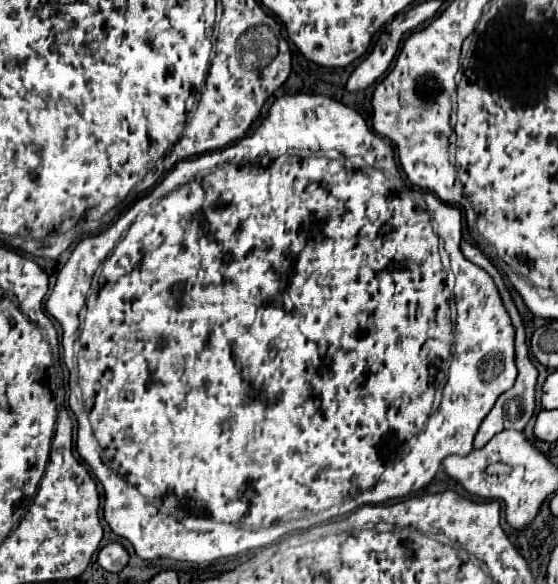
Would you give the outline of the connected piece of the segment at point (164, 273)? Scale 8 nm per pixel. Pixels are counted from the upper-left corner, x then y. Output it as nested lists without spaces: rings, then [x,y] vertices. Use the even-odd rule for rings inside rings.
[[[299,93],[299,95],[283,95],[283,97],[279,97],[279,99],[277,99],[277,101],[275,101],[275,103],[273,103],[273,107],[271,107],[271,109],[269,109],[269,115],[267,115],[267,119],[263,119],[263,123],[261,123],[261,125],[259,125],[259,127],[257,127],[257,129],[255,129],[255,131],[253,131],[253,133],[251,133],[251,135],[247,135],[247,137],[243,137],[243,139],[239,139],[239,141],[235,141],[235,143],[231,143],[231,145],[227,145],[227,147],[225,147],[225,149],[221,149],[221,151],[219,151],[219,153],[205,153],[205,155],[201,155],[201,157],[195,157],[195,159],[189,159],[189,161],[181,161],[181,163],[179,163],[179,165],[177,165],[177,167],[175,167],[175,169],[173,169],[173,171],[169,171],[169,175],[167,175],[167,177],[165,177],[165,179],[163,179],[163,181],[161,181],[161,183],[159,183],[159,185],[157,185],[157,187],[155,187],[155,189],[153,189],[153,191],[151,191],[151,193],[149,193],[149,195],[145,195],[145,197],[141,197],[141,199],[139,199],[139,201],[137,201],[137,203],[135,203],[135,205],[133,205],[133,207],[131,207],[131,209],[129,209],[129,211],[127,211],[127,213],[125,213],[125,215],[121,215],[121,217],[119,217],[119,219],[117,219],[117,221],[115,221],[115,223],[113,223],[113,225],[111,225],[111,227],[109,227],[109,229],[105,229],[105,231],[103,231],[103,233],[99,233],[99,235],[91,235],[91,237],[85,237],[85,239],[81,239],[81,241],[79,241],[79,243],[77,243],[77,247],[75,247],[75,249],[73,249],[73,253],[71,253],[71,257],[69,257],[69,259],[67,259],[67,263],[65,263],[65,265],[63,265],[63,267],[61,267],[61,271],[59,271],[59,275],[57,275],[57,283],[55,283],[55,287],[53,287],[53,293],[51,293],[51,295],[49,295],[49,299],[47,299],[47,303],[45,303],[45,309],[47,309],[47,313],[49,313],[49,315],[51,315],[51,317],[55,317],[55,319],[57,319],[57,321],[59,321],[59,325],[61,325],[61,329],[63,329],[63,341],[61,341],[61,345],[63,345],[63,349],[65,349],[65,357],[63,357],[63,359],[65,359],[65,363],[73,363],[73,359],[75,359],[75,353],[73,353],[73,343],[75,343],[75,341],[77,341],[77,338],[78,338],[78,335],[79,335],[79,332],[80,332],[80,330],[79,330],[79,329],[80,329],[80,328],[81,328],[81,326],[82,326],[82,324],[83,324],[83,322],[84,322],[84,318],[85,318],[85,321],[87,321],[87,315],[86,315],[86,311],[89,311],[89,313],[91,313],[91,311],[97,311],[97,313],[99,313],[99,311],[105,311],[105,313],[107,313],[107,329],[105,329],[105,327],[99,327],[99,325],[97,325],[97,327],[95,327],[95,331],[93,331],[93,327],[91,327],[91,329],[89,329],[89,331],[91,331],[91,333],[87,333],[87,335],[85,335],[85,331],[83,331],[83,335],[81,335],[81,345],[83,345],[83,347],[81,347],[81,351],[79,351],[79,355],[77,355],[77,361],[79,361],[79,387],[81,387],[81,393],[83,393],[83,397],[81,397],[81,399],[83,399],[83,407],[85,407],[85,411],[87,411],[87,415],[83,415],[83,417],[77,417],[77,423],[79,423],[79,421],[87,421],[87,417],[89,417],[89,425],[79,425],[79,431],[77,431],[77,451],[79,451],[79,455],[81,455],[81,459],[83,459],[83,461],[85,461],[85,463],[87,463],[87,465],[89,465],[89,467],[91,467],[91,471],[93,471],[93,473],[95,473],[95,477],[97,477],[97,479],[99,479],[99,481],[101,481],[101,485],[103,485],[103,489],[105,489],[105,507],[103,507],[103,517],[105,517],[105,521],[107,521],[107,523],[109,523],[109,527],[111,527],[111,529],[113,529],[113,533],[115,533],[115,535],[119,535],[119,537],[123,537],[123,539],[127,539],[127,541],[129,541],[129,543],[131,543],[131,545],[133,545],[133,549],[135,549],[135,553],[137,553],[137,555],[139,555],[139,557],[141,557],[141,559],[145,559],[145,561],[153,561],[153,559],[161,559],[161,557],[165,557],[165,559],[175,559],[175,561],[189,561],[189,563],[197,563],[197,565],[201,565],[201,563],[215,563],[215,561],[217,561],[217,559],[223,559],[223,557],[233,557],[233,555],[239,555],[239,553],[247,553],[247,551],[253,551],[253,549],[259,549],[259,547],[267,547],[267,545],[271,545],[271,543],[276,543],[276,542],[278,542],[278,541],[279,541],[279,540],[280,540],[280,539],[281,539],[281,538],[282,538],[282,537],[283,537],[283,536],[285,536],[285,535],[287,535],[287,534],[290,534],[290,533],[292,533],[292,532],[294,532],[294,531],[299,531],[299,529],[309,529],[309,527],[312,527],[312,526],[314,526],[314,525],[316,525],[316,524],[319,524],[319,523],[320,523],[320,522],[321,522],[321,523],[323,523],[323,522],[325,522],[325,521],[329,521],[329,520],[333,520],[333,519],[336,519],[336,518],[338,518],[338,517],[342,517],[342,515],[343,515],[343,516],[347,516],[347,515],[348,515],[348,514],[350,514],[350,511],[351,511],[351,513],[352,513],[352,512],[353,512],[353,511],[354,511],[354,510],[356,510],[356,509],[357,509],[357,508],[358,508],[358,507],[361,507],[361,506],[362,506],[362,505],[371,505],[371,503],[385,503],[385,501],[389,501],[389,499],[396,499],[396,498],[402,498],[402,497],[405,497],[405,496],[407,496],[407,495],[410,495],[410,494],[411,494],[411,493],[413,493],[413,492],[417,492],[417,491],[419,491],[419,490],[421,490],[421,489],[423,489],[423,488],[425,488],[425,487],[427,487],[427,485],[429,485],[429,483],[431,483],[431,481],[432,481],[432,480],[433,480],[433,477],[435,477],[435,473],[437,473],[437,471],[439,471],[439,467],[441,467],[441,461],[443,461],[443,459],[445,459],[445,457],[447,457],[447,455],[469,455],[469,453],[471,453],[471,449],[473,449],[473,437],[475,437],[475,433],[477,433],[477,429],[479,429],[479,425],[481,425],[481,421],[483,421],[483,419],[485,419],[485,417],[487,417],[487,413],[489,413],[489,411],[491,411],[491,409],[493,409],[493,405],[495,405],[495,401],[497,401],[497,397],[499,397],[499,395],[501,395],[501,393],[505,393],[505,391],[509,391],[509,389],[511,389],[511,387],[513,387],[513,383],[515,383],[515,377],[517,377],[517,367],[515,367],[515,329],[513,329],[513,323],[511,323],[511,319],[509,319],[509,315],[507,315],[507,309],[505,309],[505,305],[503,305],[503,301],[501,301],[501,295],[499,295],[499,293],[497,293],[497,285],[495,285],[495,283],[493,283],[493,277],[491,277],[491,275],[489,275],[489,273],[485,273],[485,271],[481,271],[481,269],[479,269],[479,267],[477,267],[477,265],[473,265],[473,263],[471,263],[471,261],[467,261],[467,259],[465,259],[465,257],[463,257],[463,253],[461,253],[461,248],[460,248],[460,245],[461,245],[461,241],[462,241],[462,213],[461,213],[461,211],[460,211],[460,209],[457,209],[457,207],[451,207],[451,205],[445,205],[445,203],[441,203],[441,201],[439,201],[439,199],[437,199],[437,197],[435,197],[435,195],[431,195],[431,193],[427,193],[427,191],[421,191],[421,193],[419,193],[419,197],[421,197],[421,199],[423,199],[423,201],[425,201],[425,207],[423,207],[423,213],[421,213],[421,205],[417,205],[417,203],[415,203],[415,201],[413,201],[413,199],[411,199],[411,197],[409,197],[409,195],[407,195],[407,187],[405,187],[405,183],[403,183],[403,179],[401,179],[401,173],[399,173],[399,169],[397,169],[397,163],[395,163],[395,155],[393,155],[393,147],[391,147],[391,143],[385,143],[385,139],[381,139],[381,137],[379,137],[379,135],[377,135],[377,133],[373,133],[373,131],[369,131],[369,125],[367,125],[367,123],[365,123],[365,119],[363,119],[363,117],[361,117],[361,115],[359,115],[359,113],[357,113],[357,111],[353,111],[353,109],[349,109],[349,107],[347,107],[347,105],[343,105],[343,103],[337,103],[337,101],[335,101],[335,99],[329,99],[329,97],[325,97],[325,95],[303,95],[303,93]],[[333,149],[337,149],[337,155],[335,155],[335,157],[337,157],[337,159],[333,159],[333,155],[329,155],[329,153],[331,153],[331,151],[333,151]],[[429,217],[433,217],[433,221],[435,221],[435,223],[437,223],[437,225],[439,225],[439,229],[437,229],[437,233],[439,233],[439,237],[441,237],[441,239],[443,239],[443,241],[445,241],[445,251],[447,251],[447,253],[449,253],[449,257],[451,257],[451,269],[453,269],[453,273],[455,273],[455,303],[457,303],[457,325],[455,325],[455,355],[453,355],[453,363],[451,363],[451,369],[449,369],[449,379],[447,379],[447,383],[445,383],[445,389],[443,389],[443,399],[441,399],[441,405],[439,405],[439,407],[437,407],[437,411],[435,411],[435,413],[433,413],[433,415],[431,415],[431,417],[429,417],[429,413],[431,413],[431,403],[433,403],[433,397],[435,397],[435,391],[437,391],[437,387],[439,387],[439,383],[441,383],[441,381],[443,381],[443,377],[445,377],[445,365],[447,365],[447,355],[449,355],[449,349],[451,349],[451,343],[453,343],[453,325],[451,325],[451,317],[449,317],[449,299],[447,299],[447,289],[445,289],[445,269],[443,269],[443,265],[441,265],[441,259],[439,259],[439,249],[437,249],[437,243],[439,243],[439,239],[437,239],[437,235],[435,235],[435,233],[433,233],[433,229],[431,229],[431,219],[429,219]],[[99,267],[101,267],[101,277],[103,277],[103,283],[101,283],[101,287],[99,287],[99,291],[93,291],[93,293],[91,293],[91,295],[89,295],[89,297],[87,297],[87,291],[89,291],[89,287],[91,287],[91,281],[93,281],[93,275],[95,275],[95,271],[97,271],[97,269],[99,269]],[[407,441],[409,441],[409,447],[407,447],[407,453],[405,453],[405,455],[403,455],[403,459],[401,459],[401,461],[399,461],[399,465],[393,465],[393,467],[391,467],[391,469],[389,469],[389,471],[385,471],[385,467],[387,467],[387,465],[391,465],[391,463],[393,463],[393,461],[395,461],[395,459],[399,459],[399,457],[401,457],[401,453],[403,453],[403,449],[405,449],[405,443],[407,443]]]

